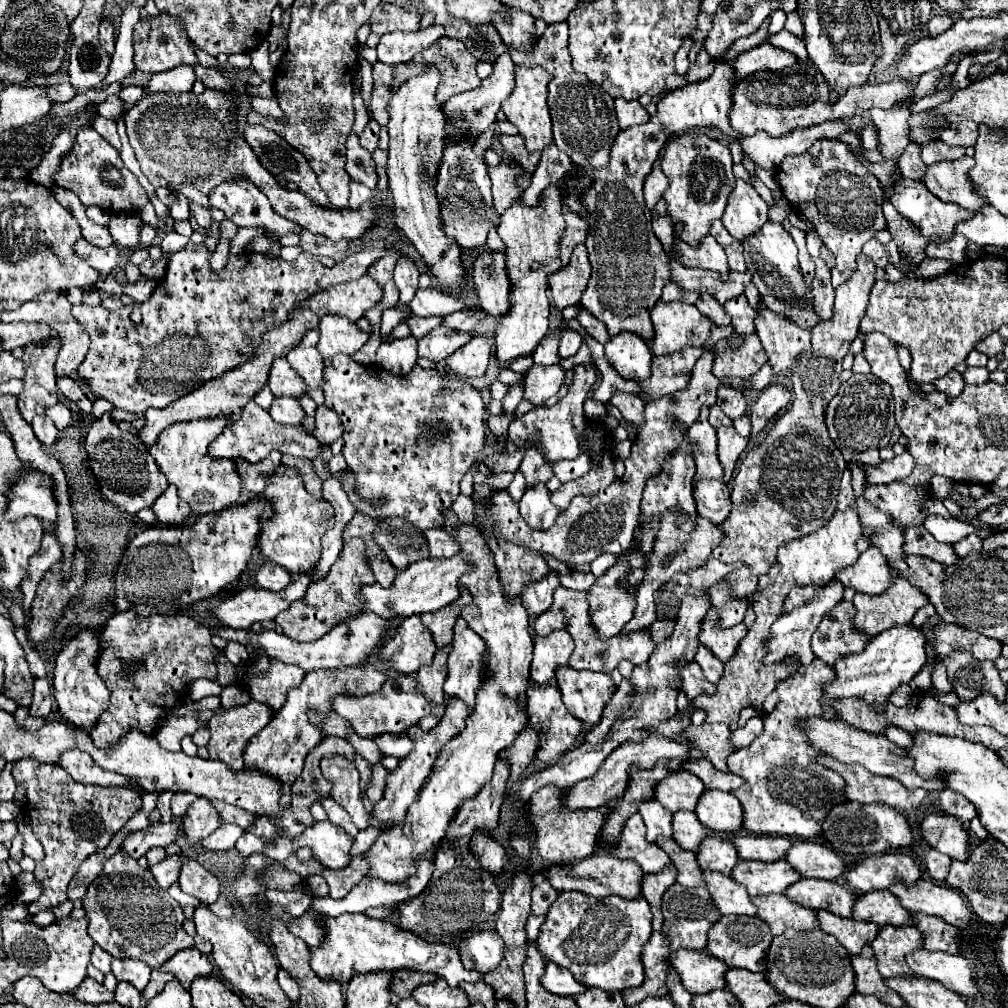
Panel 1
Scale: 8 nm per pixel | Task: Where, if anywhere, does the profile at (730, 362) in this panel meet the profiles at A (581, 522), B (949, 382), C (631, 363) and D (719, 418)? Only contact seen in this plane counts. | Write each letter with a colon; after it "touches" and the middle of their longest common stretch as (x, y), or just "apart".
A: touches (712, 368)
B: apart
C: apart
D: apart

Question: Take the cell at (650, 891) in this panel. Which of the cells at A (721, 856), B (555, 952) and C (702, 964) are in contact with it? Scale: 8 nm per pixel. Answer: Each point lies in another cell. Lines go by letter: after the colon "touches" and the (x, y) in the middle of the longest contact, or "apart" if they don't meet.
A: apart
B: touches (650, 910)
C: apart

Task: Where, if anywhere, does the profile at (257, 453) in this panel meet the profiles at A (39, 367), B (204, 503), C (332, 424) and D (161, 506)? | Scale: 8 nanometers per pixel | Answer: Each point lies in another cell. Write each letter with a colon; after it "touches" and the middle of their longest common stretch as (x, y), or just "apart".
A: apart
B: touches (213, 442)
C: touches (318, 440)
D: apart

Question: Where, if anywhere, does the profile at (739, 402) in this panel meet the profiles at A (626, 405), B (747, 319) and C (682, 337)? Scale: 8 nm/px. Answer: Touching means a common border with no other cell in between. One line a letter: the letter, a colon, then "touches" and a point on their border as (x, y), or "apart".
A: apart
B: apart
C: apart

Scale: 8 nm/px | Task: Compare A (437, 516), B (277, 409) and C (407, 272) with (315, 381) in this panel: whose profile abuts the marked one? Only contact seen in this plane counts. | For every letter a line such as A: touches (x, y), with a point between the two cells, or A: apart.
A: touches (323, 372)
B: apart
C: apart

